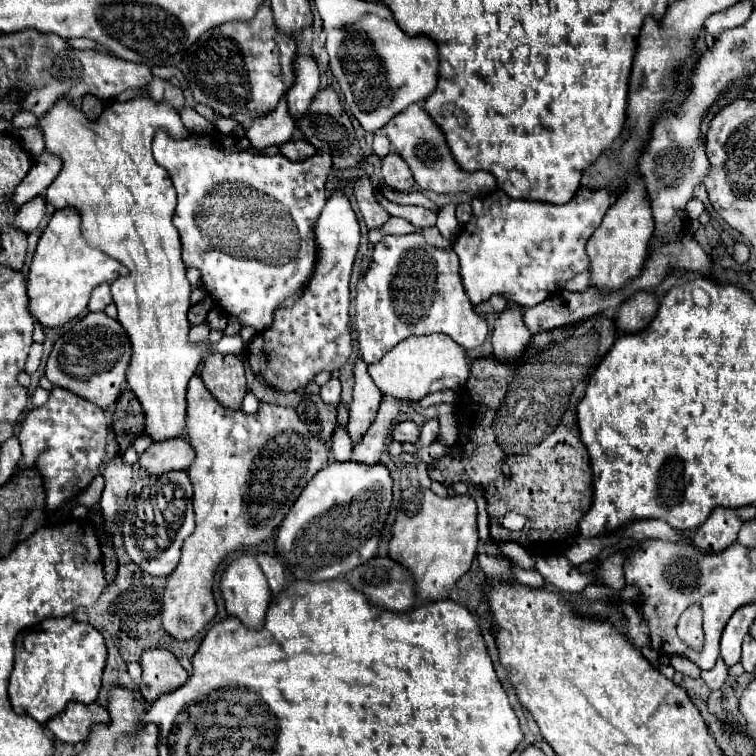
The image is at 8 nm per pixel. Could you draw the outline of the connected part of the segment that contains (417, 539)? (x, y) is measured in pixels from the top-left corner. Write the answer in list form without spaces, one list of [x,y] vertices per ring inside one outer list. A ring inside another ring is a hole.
[[[431,489],[401,493],[401,503],[397,507],[389,539],[389,555],[411,571],[417,601],[449,597],[449,591],[471,567],[479,547],[477,541],[477,505],[469,495],[439,497]],[[411,509],[417,509],[417,513]]]

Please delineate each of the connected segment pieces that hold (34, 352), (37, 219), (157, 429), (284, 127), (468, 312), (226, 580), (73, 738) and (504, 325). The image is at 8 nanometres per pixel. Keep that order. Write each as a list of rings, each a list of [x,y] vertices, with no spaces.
[[[33,343],[31,345],[31,351],[29,351],[29,357],[27,357],[27,363],[25,363],[25,373],[35,373],[37,367],[39,367],[39,361],[41,361],[41,353],[43,353],[43,345],[39,343]]]
[[[45,195],[33,197],[33,201],[21,205],[21,209],[17,211],[15,225],[17,225],[19,229],[23,229],[25,233],[31,233],[31,231],[41,223],[41,219],[43,219],[43,215],[45,215],[45,205],[47,205]]]
[[[137,95],[125,103],[111,103],[97,121],[89,121],[79,107],[69,101],[59,101],[45,117],[39,119],[39,127],[45,135],[45,147],[49,153],[63,157],[63,171],[57,179],[47,187],[47,201],[55,209],[73,207],[81,215],[81,239],[89,245],[105,251],[109,257],[123,263],[129,273],[117,278],[111,284],[113,303],[117,305],[117,321],[125,329],[131,341],[131,361],[127,369],[129,389],[135,393],[145,413],[145,431],[143,435],[151,437],[151,441],[167,441],[183,437],[185,433],[185,413],[187,413],[187,383],[197,367],[203,363],[203,357],[211,351],[219,351],[221,355],[239,355],[245,345],[239,335],[223,337],[219,343],[193,343],[189,341],[189,293],[191,285],[185,277],[185,265],[181,261],[181,241],[179,233],[173,225],[175,211],[175,189],[169,179],[169,173],[153,161],[151,141],[157,129],[167,129],[173,137],[185,135],[185,125],[179,119],[179,113],[165,103],[157,103],[151,97]]]
[[[281,97],[273,113],[267,113],[265,117],[259,117],[251,123],[251,127],[247,129],[247,137],[253,149],[265,149],[269,145],[281,145],[289,141],[293,131],[295,131],[295,121],[289,115],[285,97]]]
[[[409,233],[401,237],[385,235],[377,243],[377,247],[373,249],[371,265],[367,273],[359,279],[355,307],[357,307],[355,323],[359,335],[357,341],[365,363],[379,361],[399,341],[415,333],[443,333],[463,349],[475,349],[487,337],[487,321],[473,311],[473,305],[469,305],[469,297],[465,297],[457,255],[453,253],[453,249],[439,249],[429,245],[421,233]]]
[[[243,553],[237,561],[233,561],[225,569],[225,573],[221,577],[221,593],[225,597],[225,607],[227,607],[227,613],[231,617],[241,619],[243,625],[249,629],[261,629],[263,627],[269,603],[273,601],[273,595],[271,595],[271,589],[265,581],[265,575],[263,575],[261,567],[257,565],[255,557]]]
[[[67,703],[63,713],[55,715],[49,723],[47,729],[65,743],[83,743],[89,737],[91,725],[95,723],[109,723],[109,713],[107,709],[99,707],[97,703],[91,705],[81,705],[81,703]]]
[[[507,307],[505,311],[501,311],[491,335],[493,355],[499,361],[513,361],[529,345],[529,339],[531,339],[531,333],[523,325],[521,311],[515,307]]]

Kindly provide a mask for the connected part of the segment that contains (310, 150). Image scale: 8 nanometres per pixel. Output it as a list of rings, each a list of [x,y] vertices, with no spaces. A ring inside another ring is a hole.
[[[295,137],[289,143],[281,145],[279,149],[281,149],[281,155],[289,157],[291,161],[303,161],[303,159],[307,159],[307,157],[311,157],[315,153],[315,147],[309,145],[303,137]]]

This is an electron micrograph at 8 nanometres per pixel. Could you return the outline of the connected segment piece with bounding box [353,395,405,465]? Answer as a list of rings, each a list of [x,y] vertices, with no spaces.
[[[389,395],[383,397],[377,419],[369,427],[367,435],[353,447],[353,461],[371,465],[381,459],[381,455],[385,453],[385,449],[391,441],[389,431],[393,429],[393,419],[399,415],[401,405],[405,405],[405,403],[395,397],[389,397]]]

